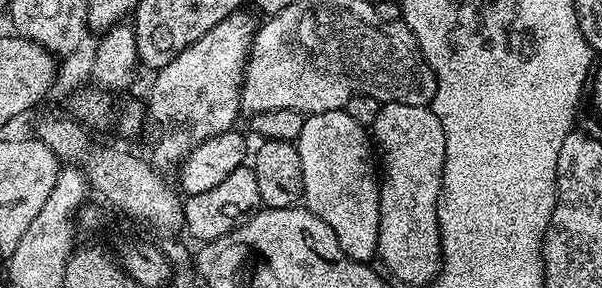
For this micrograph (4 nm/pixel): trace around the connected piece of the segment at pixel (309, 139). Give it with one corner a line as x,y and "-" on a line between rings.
327,110
326,113
312,114
305,118
296,144
302,160
305,206
334,229
339,245
347,256
356,262
371,262
377,254
379,239
380,187
367,128
358,125
347,110

